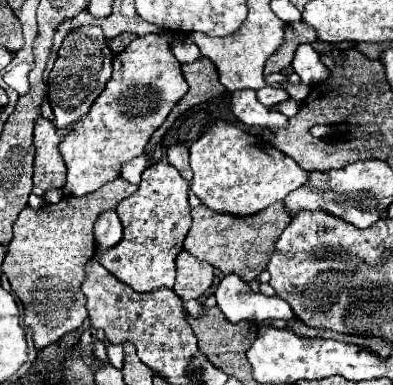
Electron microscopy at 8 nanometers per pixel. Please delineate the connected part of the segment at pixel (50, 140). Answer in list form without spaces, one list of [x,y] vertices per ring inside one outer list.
[[[40,117],[34,125],[34,193],[44,195],[48,189],[62,189],[66,183],[66,165],[58,153],[60,131],[56,125]]]

